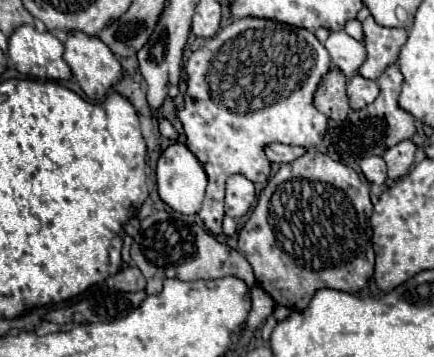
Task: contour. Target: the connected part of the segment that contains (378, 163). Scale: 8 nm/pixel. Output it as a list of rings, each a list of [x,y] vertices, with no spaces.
[[[364,157],[360,161],[360,171],[374,185],[386,183],[386,163],[382,157]]]

